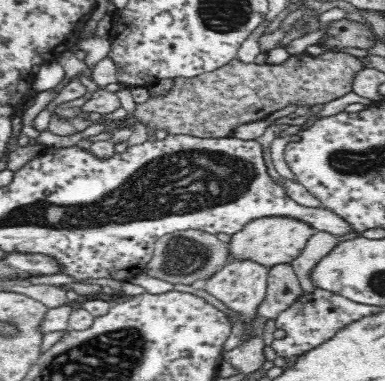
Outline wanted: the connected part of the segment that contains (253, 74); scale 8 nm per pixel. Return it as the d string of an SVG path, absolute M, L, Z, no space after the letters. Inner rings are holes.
M326 50L319 56L307 53L289 56L279 65L243 63L239 59L232 59L229 63L219 67L218 70L198 75L194 78L175 78L171 89L160 96L149 96L145 103L136 103L132 116L128 119L133 126L135 121L144 123L148 129L159 135L187 135L197 138L227 138L243 123L261 121L281 111L289 105L293 107L311 107L323 105L333 99L339 99L347 93L354 91L353 79L355 73L365 69L365 64L359 58L344 52Z

